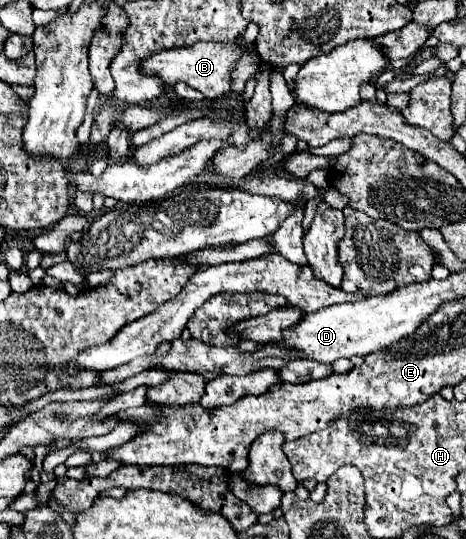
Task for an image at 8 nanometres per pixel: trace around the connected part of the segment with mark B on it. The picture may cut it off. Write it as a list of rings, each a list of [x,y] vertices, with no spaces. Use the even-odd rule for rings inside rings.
[[[242,36],[234,42],[196,42],[192,46],[184,48],[170,48],[158,54],[152,54],[142,62],[142,70],[146,74],[158,74],[166,84],[186,82],[192,88],[200,90],[206,98],[218,98],[230,92],[232,86],[232,72],[238,64],[238,60],[244,54],[254,54],[254,44],[240,44]]]

